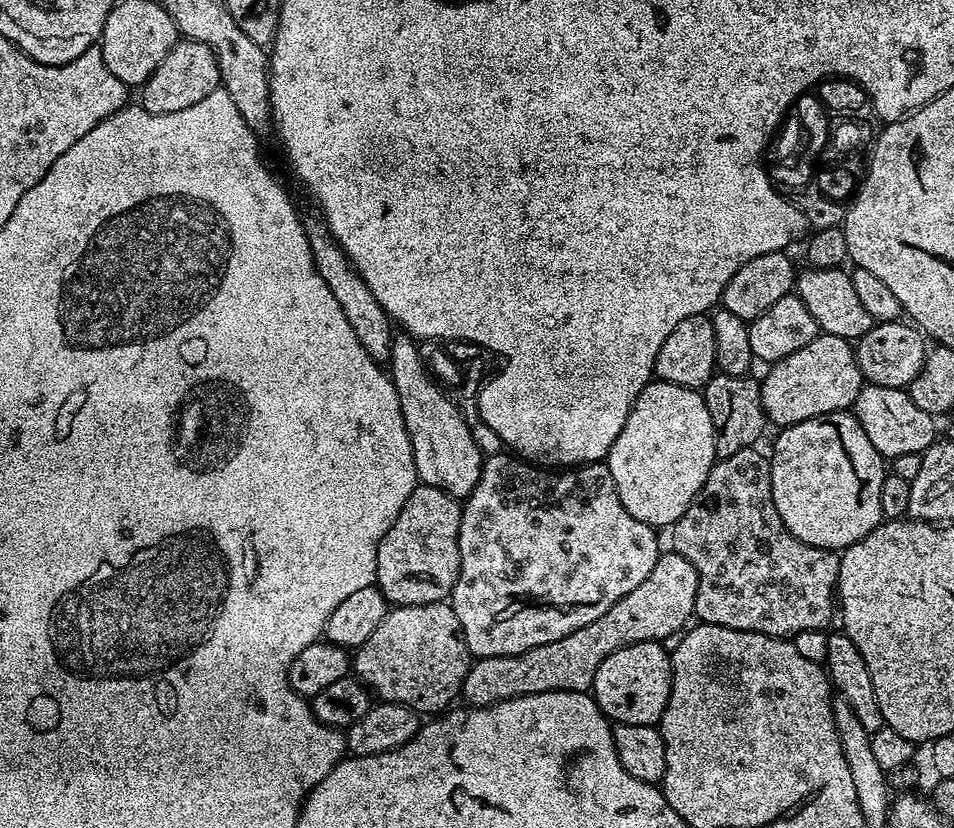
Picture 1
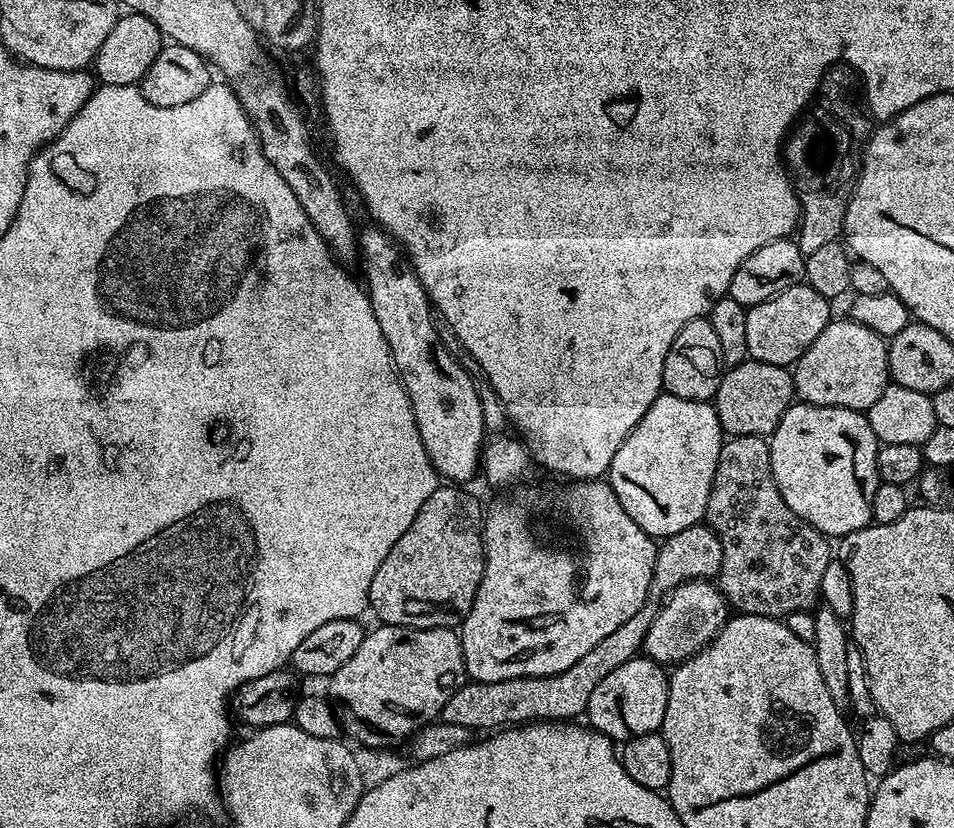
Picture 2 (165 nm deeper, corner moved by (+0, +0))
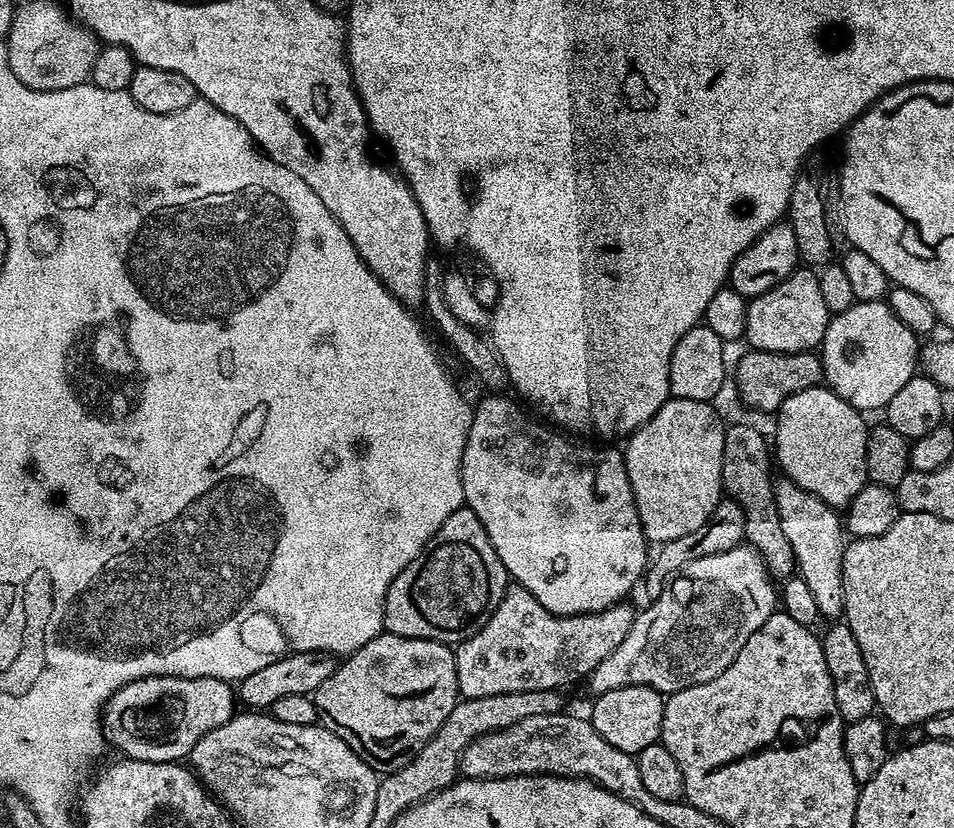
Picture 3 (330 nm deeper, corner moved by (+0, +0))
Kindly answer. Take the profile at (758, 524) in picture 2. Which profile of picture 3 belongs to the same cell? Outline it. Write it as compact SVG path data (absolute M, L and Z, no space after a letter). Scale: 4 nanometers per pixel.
M736 424L724 433L724 449L722 450L722 478L720 479L727 499L738 502L742 506L742 514L746 518L744 540L751 547L757 548L764 565L776 578L787 578L793 575L796 567L794 550L790 542L786 542L786 534L782 534L782 522L778 518L778 506L774 502L774 456L770 444L752 424Z

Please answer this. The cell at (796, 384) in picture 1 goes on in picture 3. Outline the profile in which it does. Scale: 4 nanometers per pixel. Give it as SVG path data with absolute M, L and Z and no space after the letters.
M862 300L851 304L845 312L837 312L829 319L824 341L820 343L818 355L824 371L824 384L831 388L834 394L838 394L838 398L842 398L846 402L850 402L850 406L860 409L861 413L869 414L868 412L874 411L875 408L883 410L887 408L890 398L894 398L894 394L898 394L898 390L902 390L902 386L906 386L906 382L910 382L910 378L917 375L921 347L921 341L916 333L910 330L910 326L906 326L906 322L902 322L902 318L898 318L898 314L894 314L892 307L884 300Z

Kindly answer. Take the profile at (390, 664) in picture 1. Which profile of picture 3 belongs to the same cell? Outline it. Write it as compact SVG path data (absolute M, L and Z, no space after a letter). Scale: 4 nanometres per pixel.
M385 630L357 652L343 657L330 678L316 688L314 699L319 723L326 730L342 738L377 774L397 772L416 757L430 738L434 738L442 722L450 718L450 710L454 710L456 701L461 699L456 653L442 642L395 636Z

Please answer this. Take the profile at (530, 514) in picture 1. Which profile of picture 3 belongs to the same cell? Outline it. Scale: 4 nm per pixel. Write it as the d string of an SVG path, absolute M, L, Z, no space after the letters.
M509 586L486 626L469 640L455 645L461 697L564 690L575 680L583 681L630 634L634 615L630 605L621 602L594 614L555 616L530 590Z

